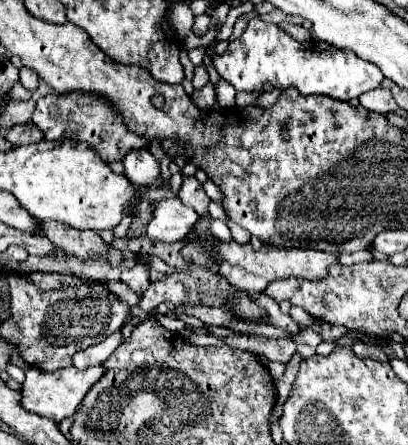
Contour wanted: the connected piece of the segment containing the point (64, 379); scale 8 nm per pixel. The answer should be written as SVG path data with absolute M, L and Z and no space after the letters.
M67 366L67 368L61 368L61 370L55 370L55 372L41 372L41 370L35 370L35 368L29 368L25 374L29 374L23 382L23 408L33 412L33 414L39 414L39 416L45 416L45 418L51 418L55 420L57 424L63 420L63 418L69 418L71 414L75 414L77 406L81 404L83 396L91 390L91 386L103 376L105 368L103 366L89 366L87 370L77 370L75 366Z

